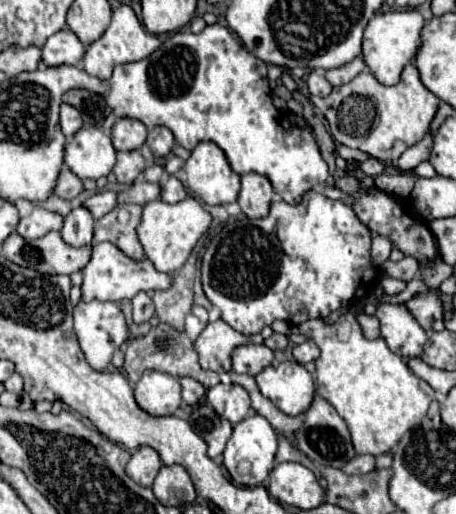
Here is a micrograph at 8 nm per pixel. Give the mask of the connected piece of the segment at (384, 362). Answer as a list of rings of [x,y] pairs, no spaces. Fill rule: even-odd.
[[[345,312],[331,326],[327,326],[323,320],[307,320],[299,326],[299,332],[303,336],[311,338],[321,350],[319,358],[315,360],[315,366],[317,366],[317,394],[321,398],[325,398],[337,410],[337,414],[347,422],[357,454],[379,456],[379,454],[389,452],[407,430],[411,430],[413,426],[417,426],[425,418],[427,408],[429,408],[429,404],[433,400],[433,394],[435,394],[431,390],[431,386],[427,386],[427,382],[417,378],[411,372],[411,368],[405,364],[405,360],[389,350],[389,346],[383,338],[367,340],[363,336],[363,330],[357,322],[357,318],[351,312]]]

